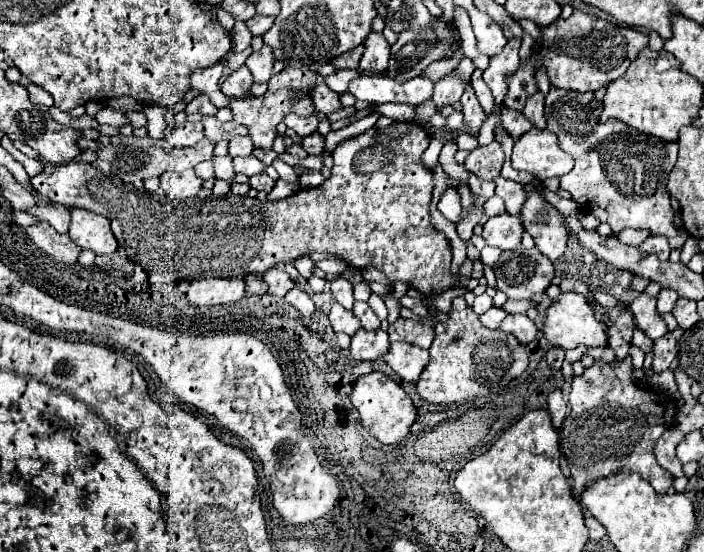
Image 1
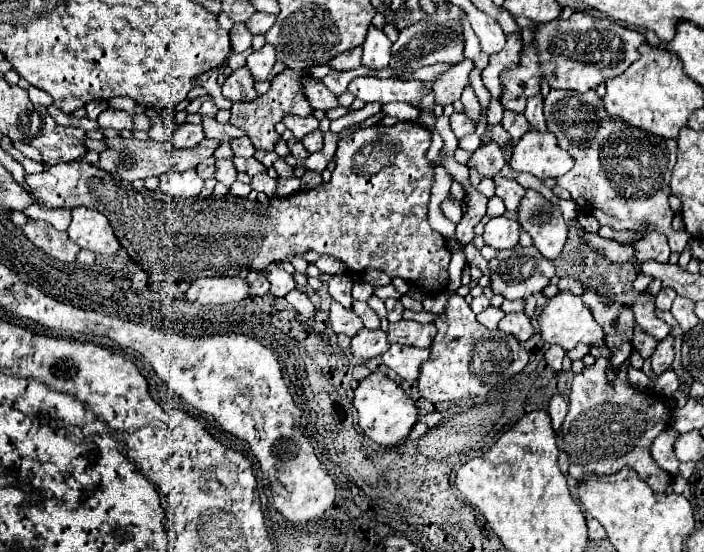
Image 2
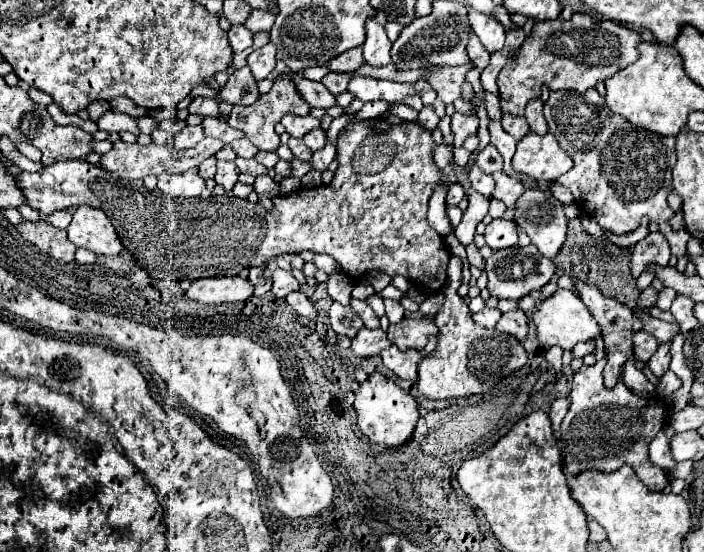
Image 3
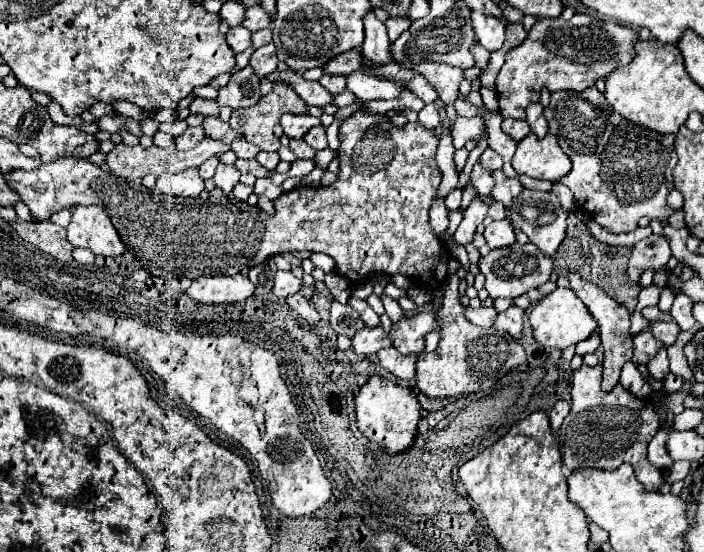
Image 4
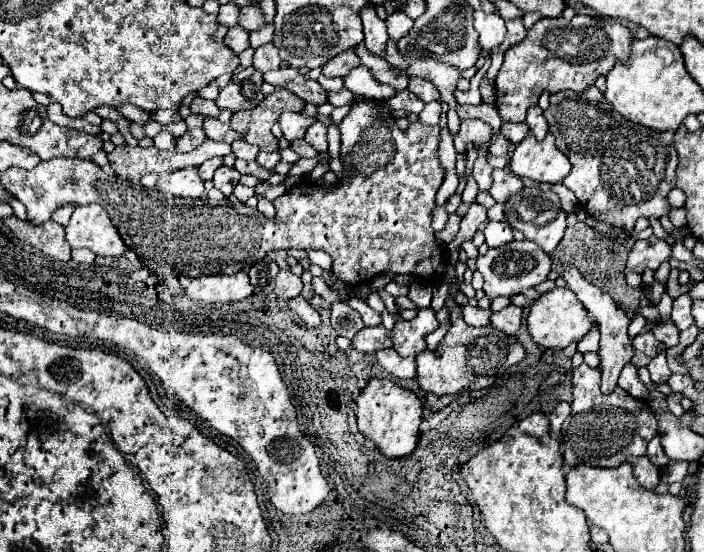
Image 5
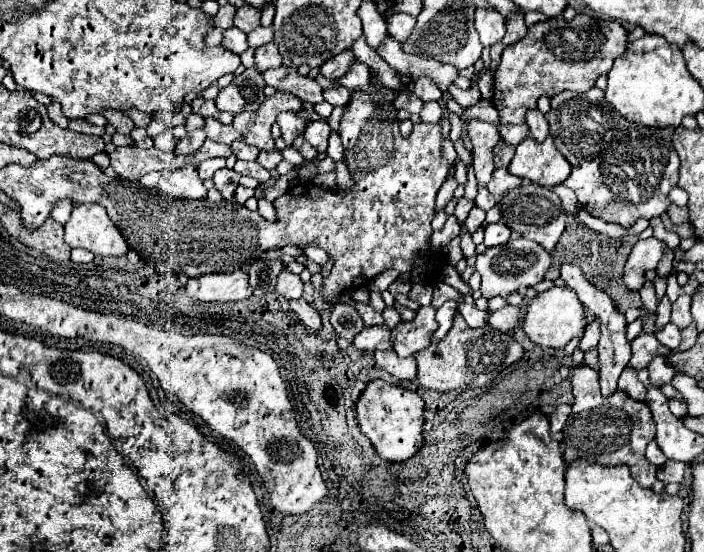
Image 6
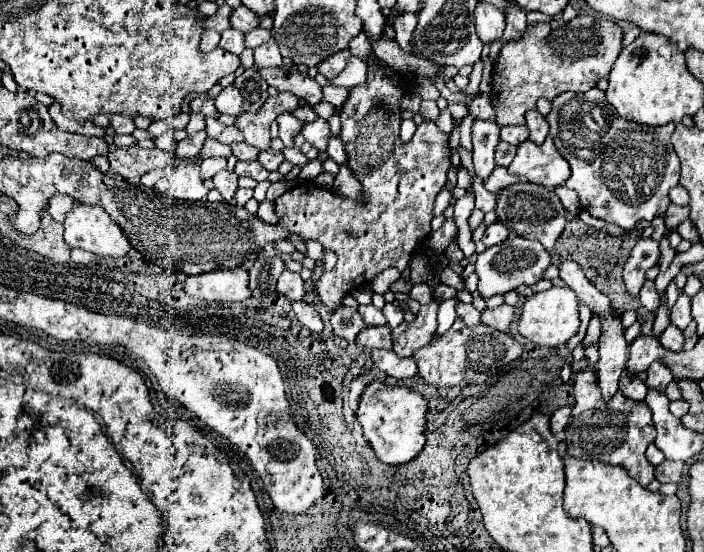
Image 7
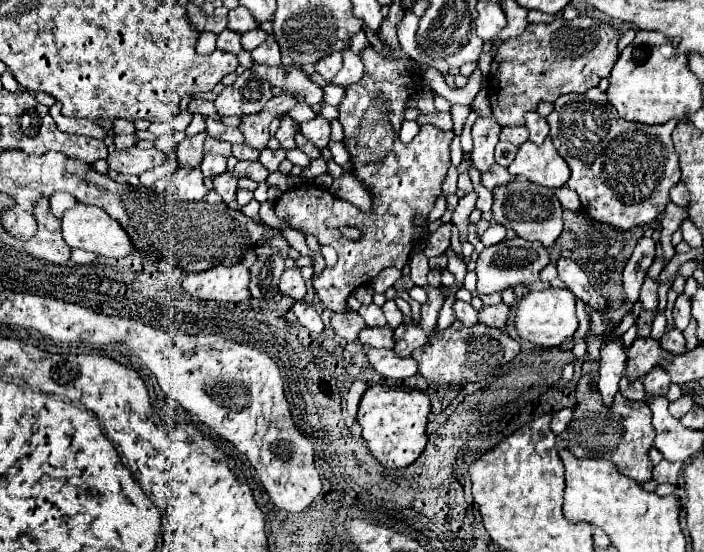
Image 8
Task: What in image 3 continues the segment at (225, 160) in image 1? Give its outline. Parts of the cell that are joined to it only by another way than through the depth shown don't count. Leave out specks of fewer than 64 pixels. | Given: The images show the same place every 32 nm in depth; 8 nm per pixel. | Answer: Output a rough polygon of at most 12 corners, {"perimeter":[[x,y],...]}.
{"perimeter":[[218,160],[214,180],[230,192],[238,180],[234,162]]}

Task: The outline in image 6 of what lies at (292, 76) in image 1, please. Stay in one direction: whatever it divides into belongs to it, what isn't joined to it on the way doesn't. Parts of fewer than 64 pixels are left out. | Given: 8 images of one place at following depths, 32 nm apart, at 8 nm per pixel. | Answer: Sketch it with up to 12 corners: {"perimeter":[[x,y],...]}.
{"perimeter":[[276,90],[258,110],[238,112],[232,128],[248,144],[274,150],[270,128],[284,110],[302,100]]}

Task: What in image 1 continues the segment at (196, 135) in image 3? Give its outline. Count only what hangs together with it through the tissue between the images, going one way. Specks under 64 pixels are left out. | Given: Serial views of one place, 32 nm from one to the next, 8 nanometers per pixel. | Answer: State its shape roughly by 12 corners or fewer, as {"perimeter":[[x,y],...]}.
{"perimeter":[[202,122],[174,126],[170,142],[176,148],[204,138]]}

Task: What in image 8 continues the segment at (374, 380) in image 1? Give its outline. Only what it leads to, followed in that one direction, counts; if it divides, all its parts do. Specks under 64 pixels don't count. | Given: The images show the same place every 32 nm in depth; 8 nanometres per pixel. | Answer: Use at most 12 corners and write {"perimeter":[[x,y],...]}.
{"perimeter":[[372,384],[358,408],[362,436],[388,468],[426,446],[430,400]]}

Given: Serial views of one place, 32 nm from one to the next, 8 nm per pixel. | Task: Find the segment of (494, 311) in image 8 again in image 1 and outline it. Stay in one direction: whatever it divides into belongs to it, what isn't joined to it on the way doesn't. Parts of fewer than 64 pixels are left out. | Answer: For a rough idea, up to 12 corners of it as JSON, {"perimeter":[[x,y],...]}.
{"perimeter":[[508,314],[500,330],[530,344],[538,334],[526,314]]}

